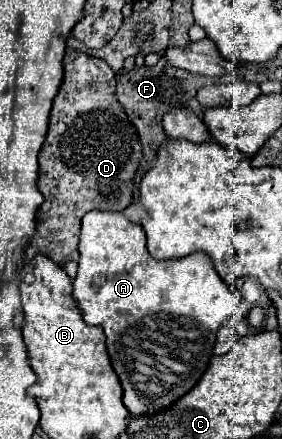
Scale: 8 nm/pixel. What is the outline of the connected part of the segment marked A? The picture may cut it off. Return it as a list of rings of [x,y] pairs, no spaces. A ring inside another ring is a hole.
[[[89,211],[81,221],[79,271],[73,281],[73,299],[87,325],[101,325],[107,335],[111,365],[123,385],[123,403],[133,417],[167,409],[185,395],[205,373],[213,355],[219,325],[229,327],[239,297],[217,277],[207,253],[193,253],[183,259],[157,261],[147,251],[141,225],[131,223],[123,213]]]

